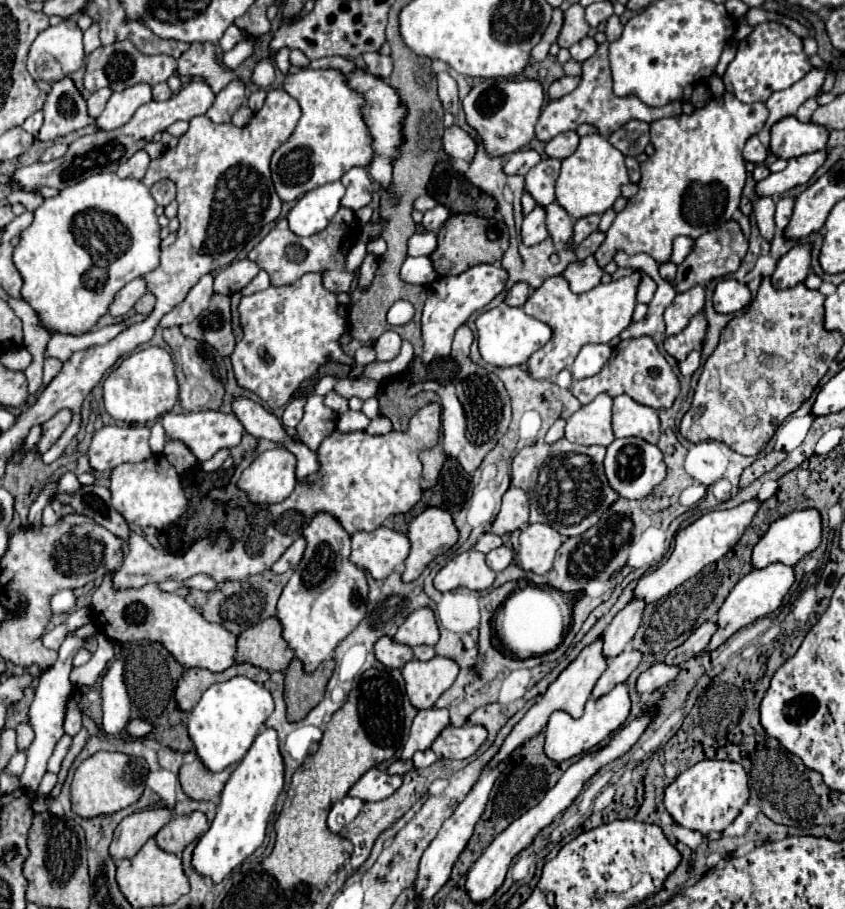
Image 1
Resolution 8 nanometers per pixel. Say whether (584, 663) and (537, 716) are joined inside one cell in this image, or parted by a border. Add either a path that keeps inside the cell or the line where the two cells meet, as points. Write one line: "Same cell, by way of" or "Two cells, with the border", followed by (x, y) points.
Same cell, by way of (566, 691)

